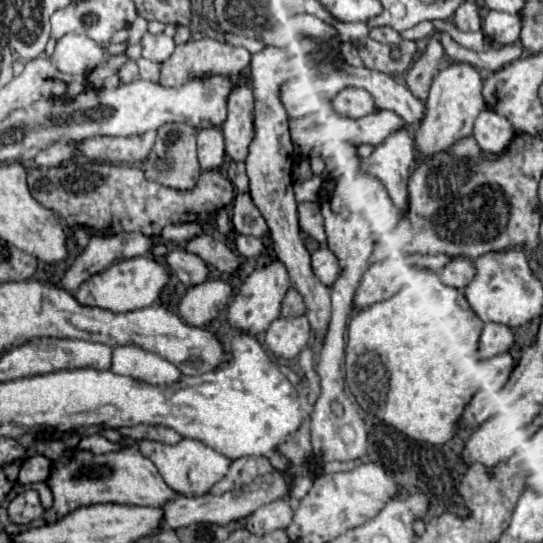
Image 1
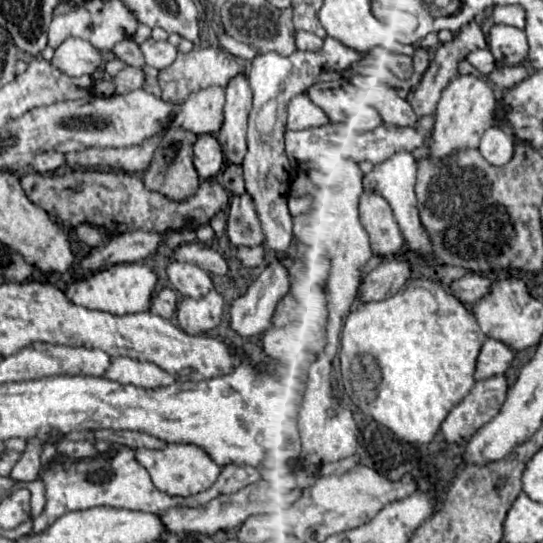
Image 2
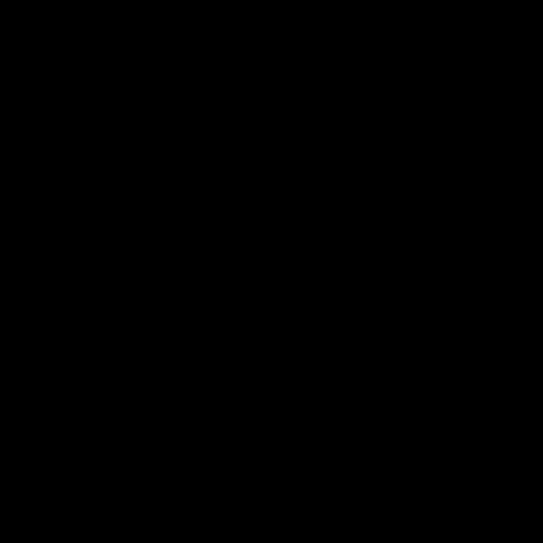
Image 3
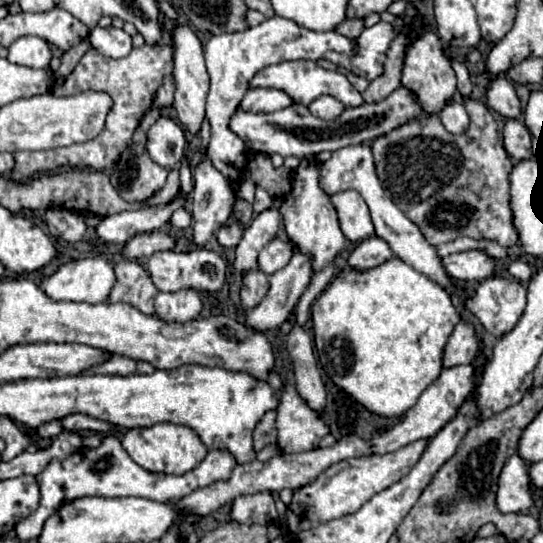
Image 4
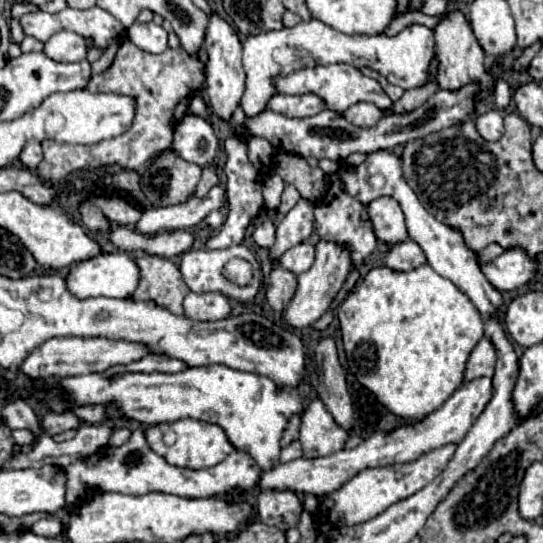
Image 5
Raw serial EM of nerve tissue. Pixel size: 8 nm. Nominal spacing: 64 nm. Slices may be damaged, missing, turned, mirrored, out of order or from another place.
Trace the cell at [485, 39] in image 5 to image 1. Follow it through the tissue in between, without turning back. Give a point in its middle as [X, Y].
[502, 29]

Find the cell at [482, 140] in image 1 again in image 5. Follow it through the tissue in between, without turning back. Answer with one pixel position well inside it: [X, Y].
[490, 126]

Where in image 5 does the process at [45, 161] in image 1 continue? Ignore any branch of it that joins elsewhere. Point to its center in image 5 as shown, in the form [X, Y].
[31, 157]

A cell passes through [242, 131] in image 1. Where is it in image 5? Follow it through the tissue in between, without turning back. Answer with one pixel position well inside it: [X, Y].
[226, 79]

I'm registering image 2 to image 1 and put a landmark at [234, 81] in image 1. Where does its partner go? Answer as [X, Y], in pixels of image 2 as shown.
[236, 91]

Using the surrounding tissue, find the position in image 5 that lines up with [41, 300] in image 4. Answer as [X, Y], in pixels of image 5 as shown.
[70, 294]

